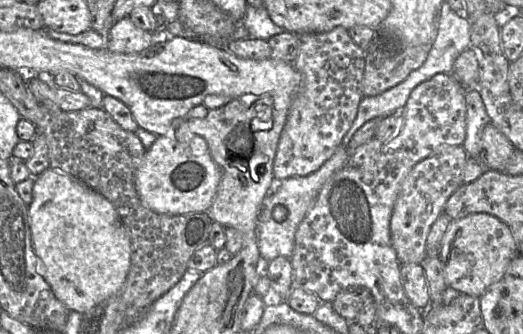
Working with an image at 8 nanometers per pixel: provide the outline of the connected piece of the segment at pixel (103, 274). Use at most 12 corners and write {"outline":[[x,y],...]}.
{"outline":[[49,167],[28,215],[42,275],[83,315],[121,290],[131,240]]}

